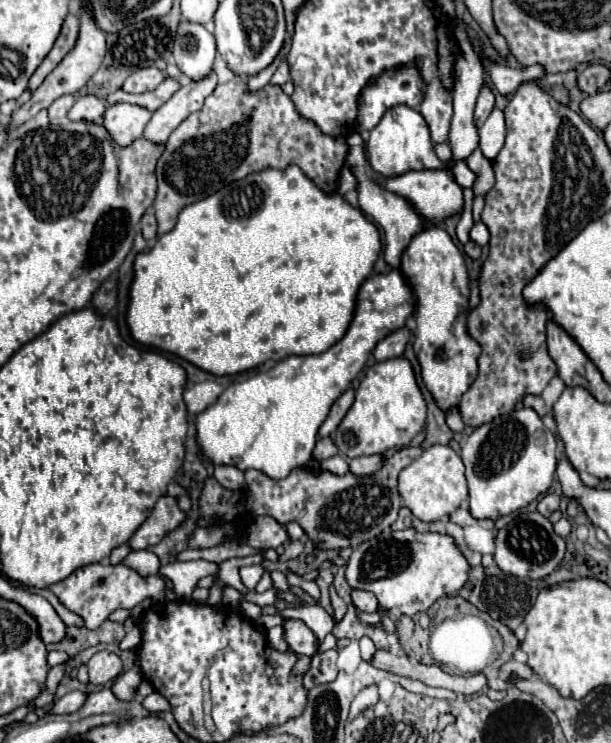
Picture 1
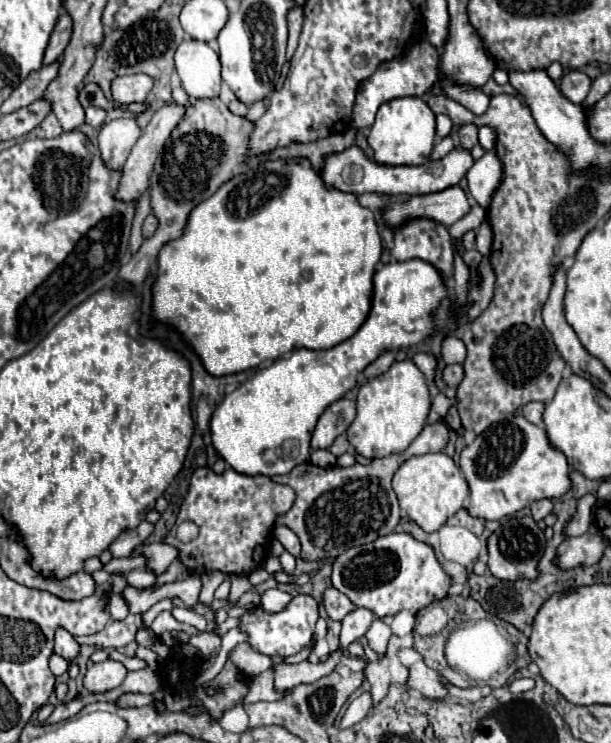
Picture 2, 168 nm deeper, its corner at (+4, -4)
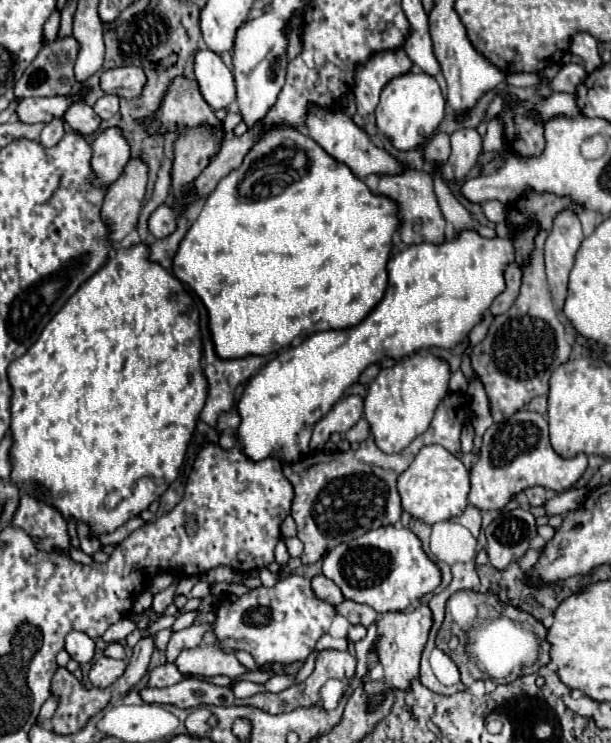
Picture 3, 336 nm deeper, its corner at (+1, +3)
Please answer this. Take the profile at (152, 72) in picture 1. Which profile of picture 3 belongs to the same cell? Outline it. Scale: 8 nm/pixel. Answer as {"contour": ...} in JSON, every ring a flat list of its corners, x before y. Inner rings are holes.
{"contour":[[129,65,129,67,117,67,117,69,103,71,99,81,101,81,101,89,105,93,113,93,117,97,131,99,143,91,147,77,145,77,143,69]]}

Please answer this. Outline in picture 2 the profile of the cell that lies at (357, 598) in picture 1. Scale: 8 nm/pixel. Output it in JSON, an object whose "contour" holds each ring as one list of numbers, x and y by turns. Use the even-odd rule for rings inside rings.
{"contour":[[328,588,324,592,324,608,332,620,342,620,346,614,356,610,354,602,346,594,338,592,336,588]]}

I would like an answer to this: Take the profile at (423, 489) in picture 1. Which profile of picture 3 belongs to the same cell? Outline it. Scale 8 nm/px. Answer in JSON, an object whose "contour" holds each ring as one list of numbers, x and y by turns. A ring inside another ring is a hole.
{"contour":[[427,445,419,451,415,461,409,465,409,469,399,477,397,489,401,495,403,509,415,517,421,519,427,525,433,525,437,521,447,521,453,517,459,517,467,507,467,495,469,495,469,471,461,463,459,457,449,453,441,445]]}

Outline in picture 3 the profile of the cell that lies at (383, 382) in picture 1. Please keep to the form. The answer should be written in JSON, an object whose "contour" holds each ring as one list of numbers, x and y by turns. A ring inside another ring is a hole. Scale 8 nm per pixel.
{"contour":[[413,353,375,377,365,397,365,419,381,451,399,453,417,435,427,431,437,405,449,393,449,375,451,371,445,359,433,353]]}

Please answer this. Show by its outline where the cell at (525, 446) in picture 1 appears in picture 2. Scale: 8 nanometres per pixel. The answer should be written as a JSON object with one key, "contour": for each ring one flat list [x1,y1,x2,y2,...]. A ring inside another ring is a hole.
{"contour":[[522,414,492,424,460,454,460,468,470,486,468,514,484,520,500,520,530,502,558,498,570,488,566,456,556,450,546,430,530,424]]}

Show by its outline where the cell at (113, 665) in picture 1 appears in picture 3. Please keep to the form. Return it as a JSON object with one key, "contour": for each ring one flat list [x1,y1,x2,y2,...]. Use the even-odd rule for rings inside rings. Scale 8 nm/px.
{"contour":[[99,657,97,661,93,661,93,667,89,671,89,679,95,687,109,687,113,685,123,673,125,673,127,663,119,661,119,659,111,659,111,657]]}

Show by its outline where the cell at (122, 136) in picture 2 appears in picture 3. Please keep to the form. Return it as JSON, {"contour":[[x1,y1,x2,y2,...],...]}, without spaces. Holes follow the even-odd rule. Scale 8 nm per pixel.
{"contour":[[111,127,97,135,91,149,91,169,95,173,91,185,109,187,113,181,119,179,129,161,129,143,117,127]]}

